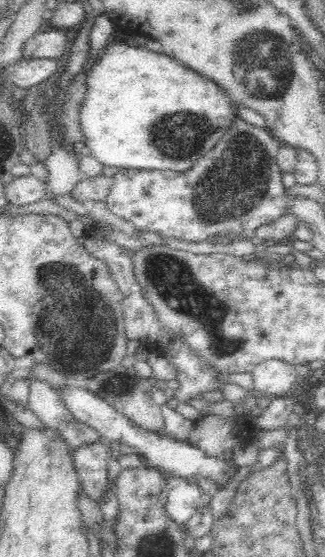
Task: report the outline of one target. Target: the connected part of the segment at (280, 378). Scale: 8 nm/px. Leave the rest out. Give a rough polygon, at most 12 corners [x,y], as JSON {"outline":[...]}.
{"outline":[[279,357],[250,374],[267,399],[288,393],[298,380],[295,365]]}

